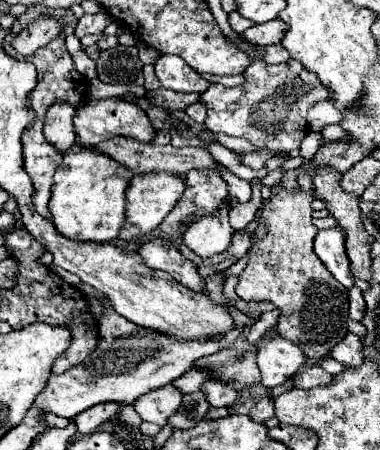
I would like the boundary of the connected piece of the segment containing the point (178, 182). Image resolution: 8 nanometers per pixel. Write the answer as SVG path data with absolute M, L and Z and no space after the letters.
M150 172L142 176L134 176L128 190L126 190L126 222L120 228L120 240L124 242L138 242L140 238L152 234L156 230L164 216L176 206L184 192L186 184L180 178L180 174L170 174L170 172Z

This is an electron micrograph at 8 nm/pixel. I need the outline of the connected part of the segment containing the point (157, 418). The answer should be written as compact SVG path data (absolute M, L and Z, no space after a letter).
M168 384L168 388L156 388L152 392L146 392L146 396L138 396L134 400L132 408L140 414L144 422L154 422L160 426L166 426L168 418L178 410L182 402L182 392Z

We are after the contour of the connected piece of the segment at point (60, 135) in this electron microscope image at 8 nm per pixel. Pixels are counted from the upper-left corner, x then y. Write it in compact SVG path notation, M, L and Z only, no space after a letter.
M54 104L48 108L44 120L44 136L60 154L70 152L76 144L76 134L72 126L74 112L76 108L70 104Z

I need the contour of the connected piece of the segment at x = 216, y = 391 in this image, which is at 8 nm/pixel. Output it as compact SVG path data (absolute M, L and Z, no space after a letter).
M208 380L200 386L200 390L204 392L206 400L210 406L218 408L218 406L230 406L236 398L238 398L238 390L230 388L228 384L222 384L220 380Z

